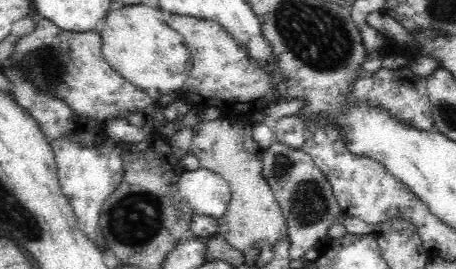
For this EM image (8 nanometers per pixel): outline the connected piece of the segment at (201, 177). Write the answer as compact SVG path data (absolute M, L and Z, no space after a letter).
M206 168L185 170L177 187L182 198L194 213L213 218L226 214L231 201L231 190L225 178Z

